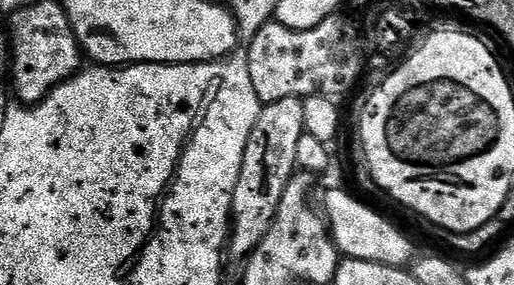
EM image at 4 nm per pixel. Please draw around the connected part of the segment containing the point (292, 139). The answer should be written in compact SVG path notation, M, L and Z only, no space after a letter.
M285 99L263 106L260 117L252 129L252 137L248 137L248 145L244 149L244 161L240 165L240 177L236 181L236 189L232 193L232 222L228 236L228 255L239 261L245 260L264 241L268 229L278 212L280 197L284 197L284 189L288 181L296 174L296 148L300 137L306 134L304 125L304 105L301 99Z

